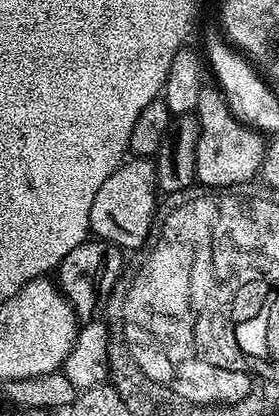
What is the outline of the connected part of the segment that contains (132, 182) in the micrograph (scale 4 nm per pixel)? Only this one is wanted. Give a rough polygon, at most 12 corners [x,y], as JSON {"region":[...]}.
{"region":[[122,160],[91,203],[92,236],[122,251],[154,228],[156,164]]}

